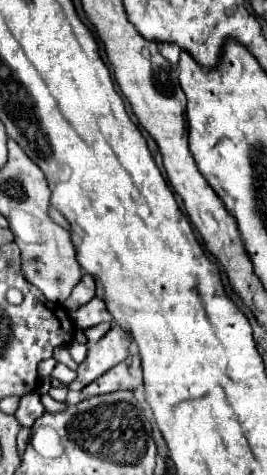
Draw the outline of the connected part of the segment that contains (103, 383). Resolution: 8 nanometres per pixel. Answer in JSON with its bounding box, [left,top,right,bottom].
[82,362,140,398]

